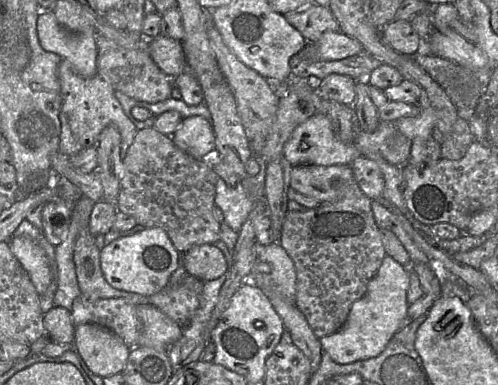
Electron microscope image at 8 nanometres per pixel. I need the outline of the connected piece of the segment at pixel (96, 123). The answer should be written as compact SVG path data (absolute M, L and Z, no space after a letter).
M62 60L60 63L59 79L62 92L59 151L71 157L81 150L93 146L97 143L102 130L108 125L114 125L121 135L120 159L123 162L138 129L125 114L115 96L115 90L112 85L99 74L91 78L84 78L78 75L68 60Z

